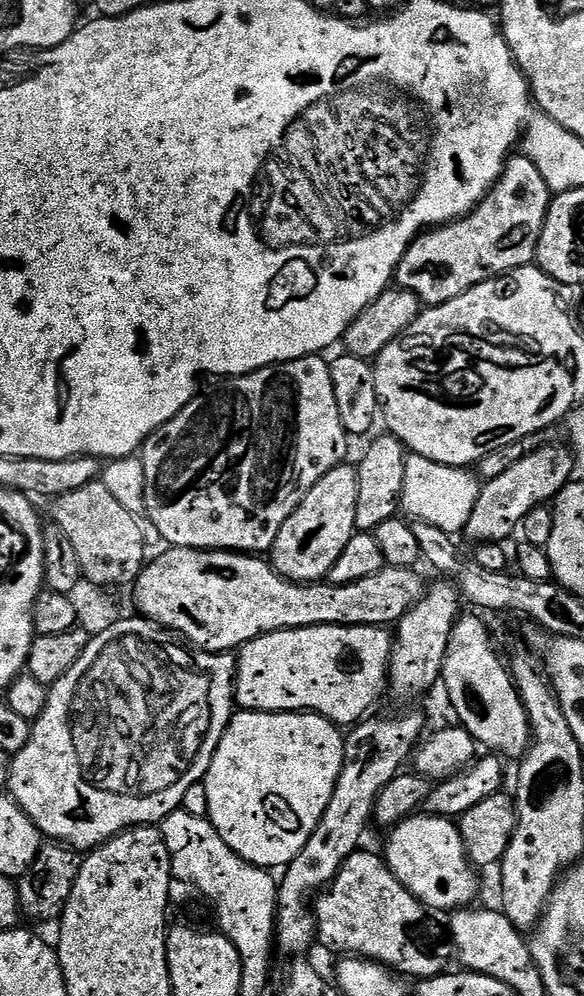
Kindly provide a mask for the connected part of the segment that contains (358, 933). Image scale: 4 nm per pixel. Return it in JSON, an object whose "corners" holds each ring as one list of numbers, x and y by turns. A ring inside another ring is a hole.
{"corners":[[357,850,350,854,342,870,338,870,332,883,314,901,316,935,319,943,324,943,332,952,344,952,340,954,375,960,399,975,414,977,414,980,441,975,445,971,446,956,439,938,434,936,431,926,426,923,428,914,424,905,402,886,402,882,398,882,383,855,376,853,375,856,372,852,364,851]]}

